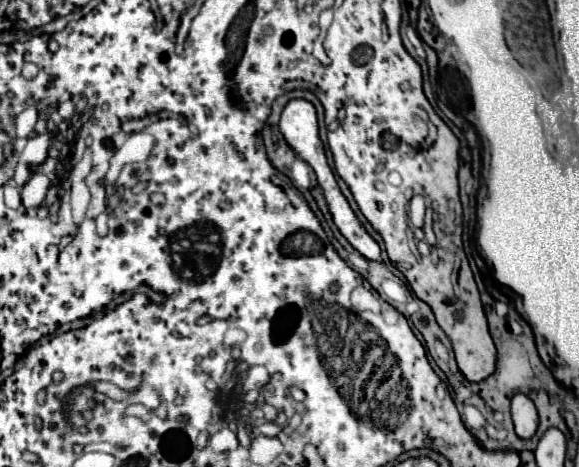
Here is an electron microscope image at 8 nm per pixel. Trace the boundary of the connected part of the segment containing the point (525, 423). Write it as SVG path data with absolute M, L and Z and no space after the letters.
M515 394L511 400L511 420L515 426L515 434L519 438L531 438L537 430L539 416L535 404L525 394Z

